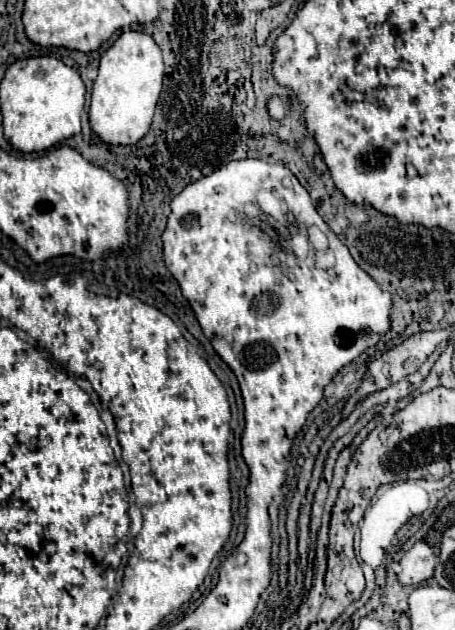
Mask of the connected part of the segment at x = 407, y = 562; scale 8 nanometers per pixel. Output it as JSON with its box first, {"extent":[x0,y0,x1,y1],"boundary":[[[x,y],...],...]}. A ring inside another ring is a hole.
{"extent":[397,542,437,586],"boundary":[[[417,542],[411,550],[405,552],[401,558],[401,572],[397,574],[399,582],[403,586],[419,586],[421,582],[429,580],[433,576],[433,568],[437,564],[437,556],[429,548],[427,542]]]}

